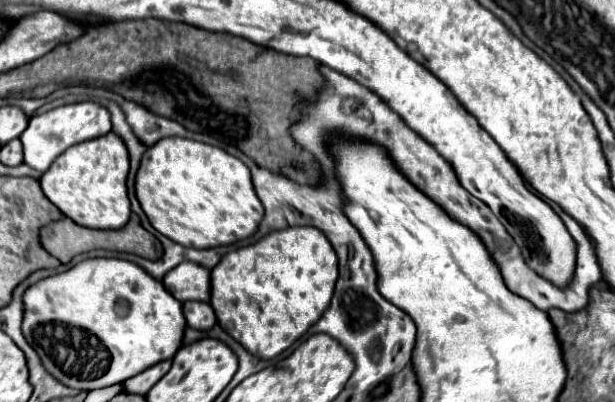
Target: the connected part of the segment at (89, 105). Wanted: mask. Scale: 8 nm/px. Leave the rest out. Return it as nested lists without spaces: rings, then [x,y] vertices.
[[[79,102],[79,104],[67,104],[61,108],[55,108],[51,112],[33,116],[29,120],[27,130],[19,138],[23,144],[23,156],[25,156],[23,162],[39,172],[45,172],[51,166],[51,162],[69,146],[87,142],[91,138],[99,138],[107,132],[111,132],[111,116],[107,108],[103,108],[97,102]]]

